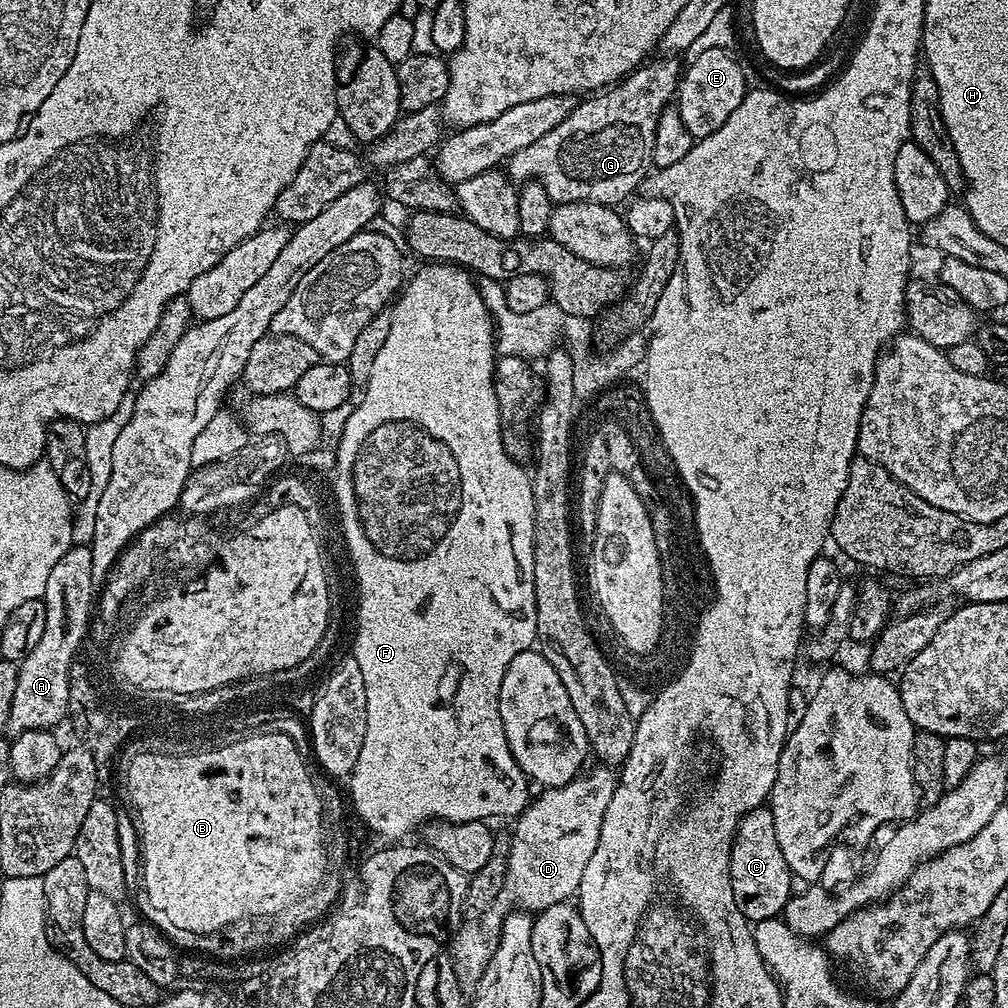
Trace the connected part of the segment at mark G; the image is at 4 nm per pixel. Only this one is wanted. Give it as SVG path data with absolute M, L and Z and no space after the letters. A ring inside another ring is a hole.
M653 59L635 72L628 73L623 80L611 85L607 90L581 99L576 109L565 120L558 122L558 126L554 126L554 130L550 130L546 138L538 138L534 146L518 150L518 154L506 161L508 175L516 182L536 180L546 190L546 194L550 194L553 205L589 200L616 206L619 205L619 200L627 201L637 191L636 184L638 188L649 171L658 118L665 108L673 103L682 79L682 64L676 61L679 59L660 59L664 60Z

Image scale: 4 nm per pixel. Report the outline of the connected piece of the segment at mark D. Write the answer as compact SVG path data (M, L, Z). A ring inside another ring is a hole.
M597 767L593 772L585 771L560 788L544 788L541 796L537 800L535 797L515 821L512 845L506 848L506 896L512 900L520 896L521 909L537 914L554 903L571 901L579 893L582 873L598 847L602 818L606 818L606 806L614 794L618 779L615 767Z

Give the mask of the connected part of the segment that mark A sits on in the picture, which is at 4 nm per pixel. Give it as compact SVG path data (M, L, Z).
M74 544L50 570L42 601L46 610L42 638L24 660L19 661L17 685L11 699L7 731L19 734L35 728L55 729L60 719L69 715L68 676L77 659L76 651L88 632L90 612L94 610L96 581L93 574L93 554L86 544Z

